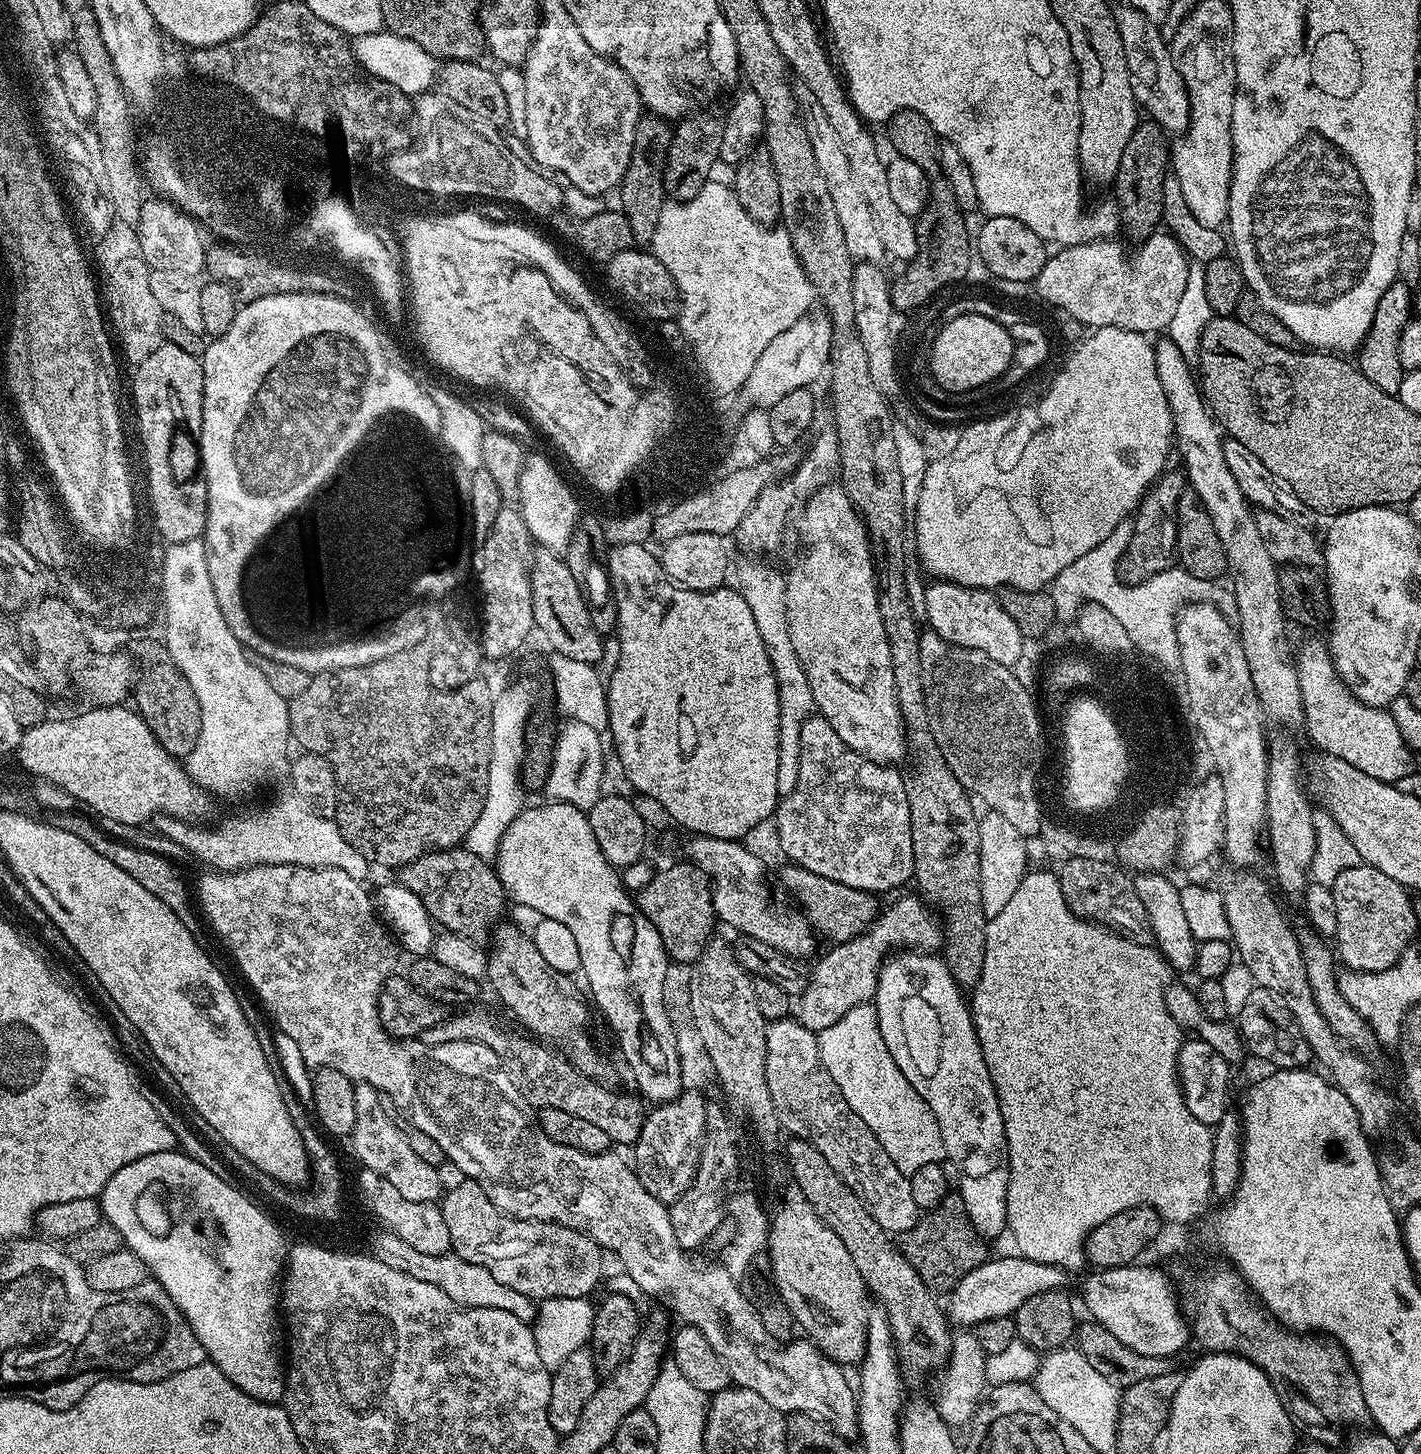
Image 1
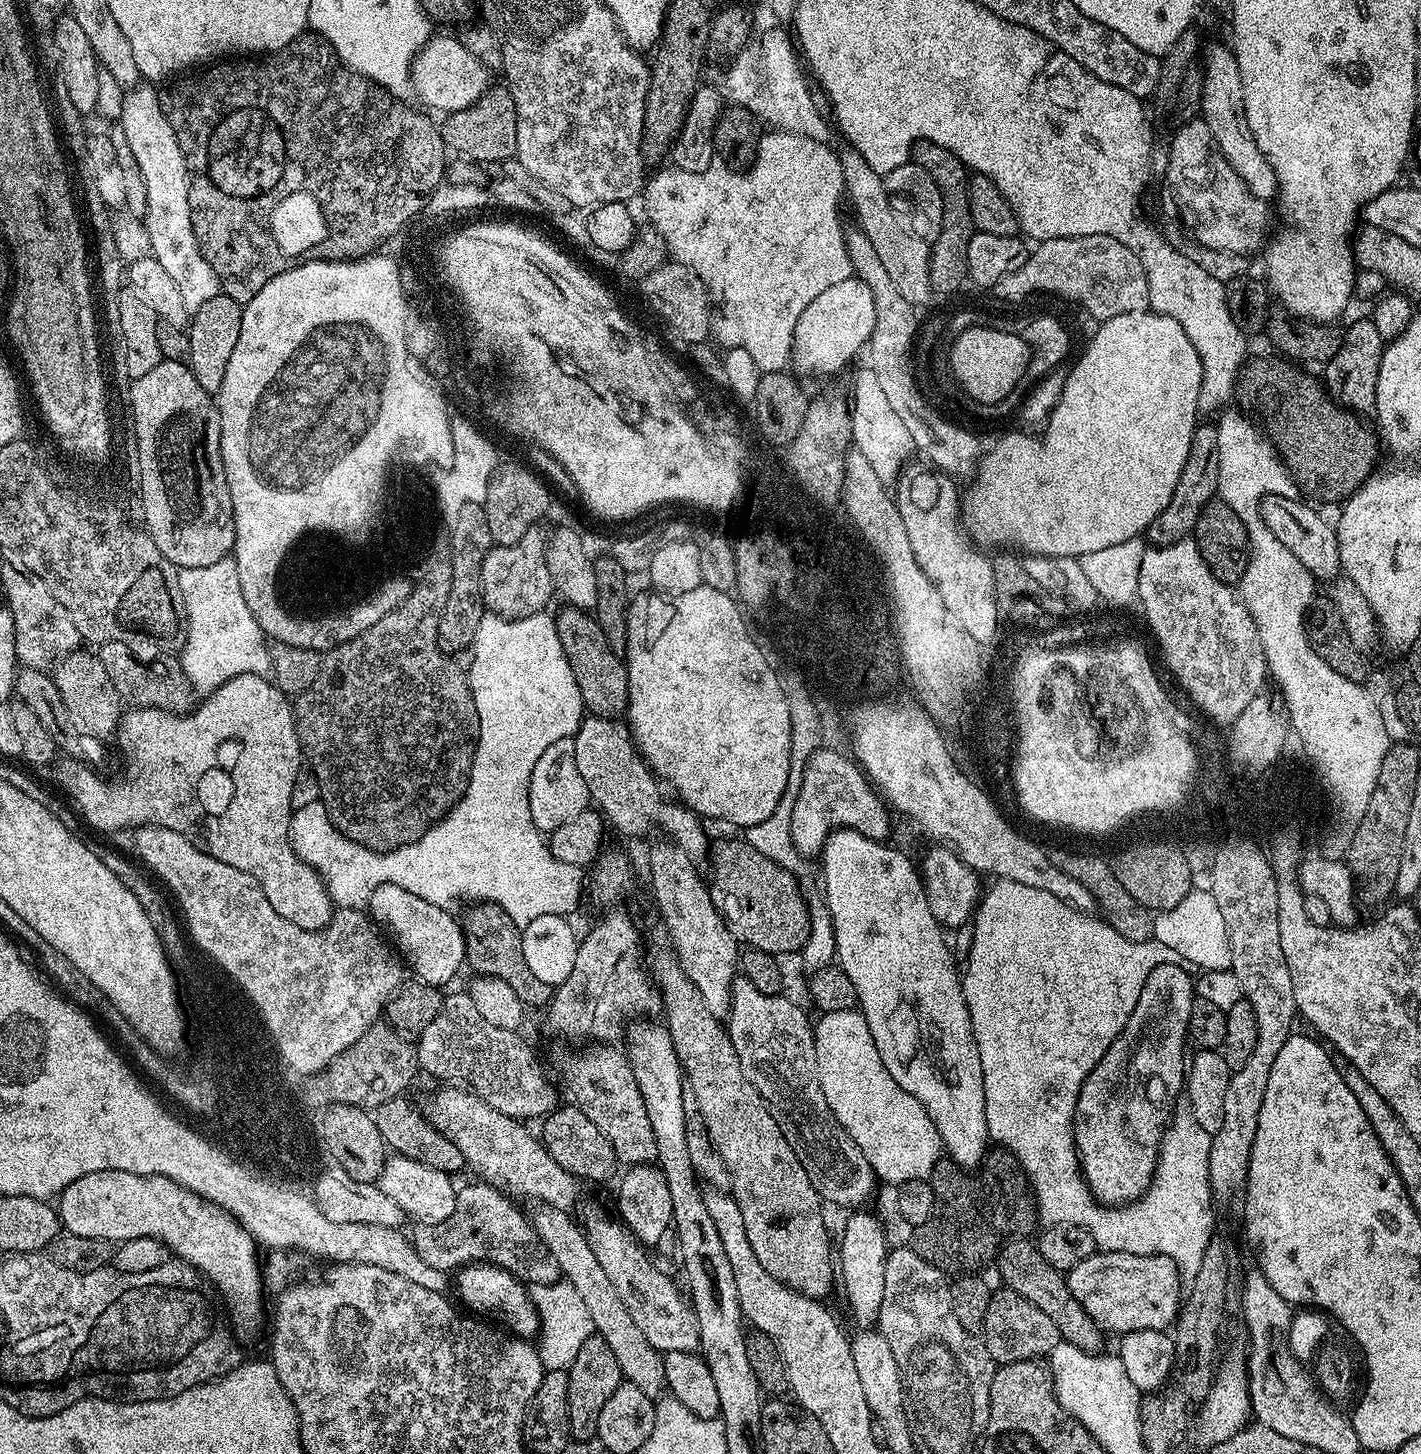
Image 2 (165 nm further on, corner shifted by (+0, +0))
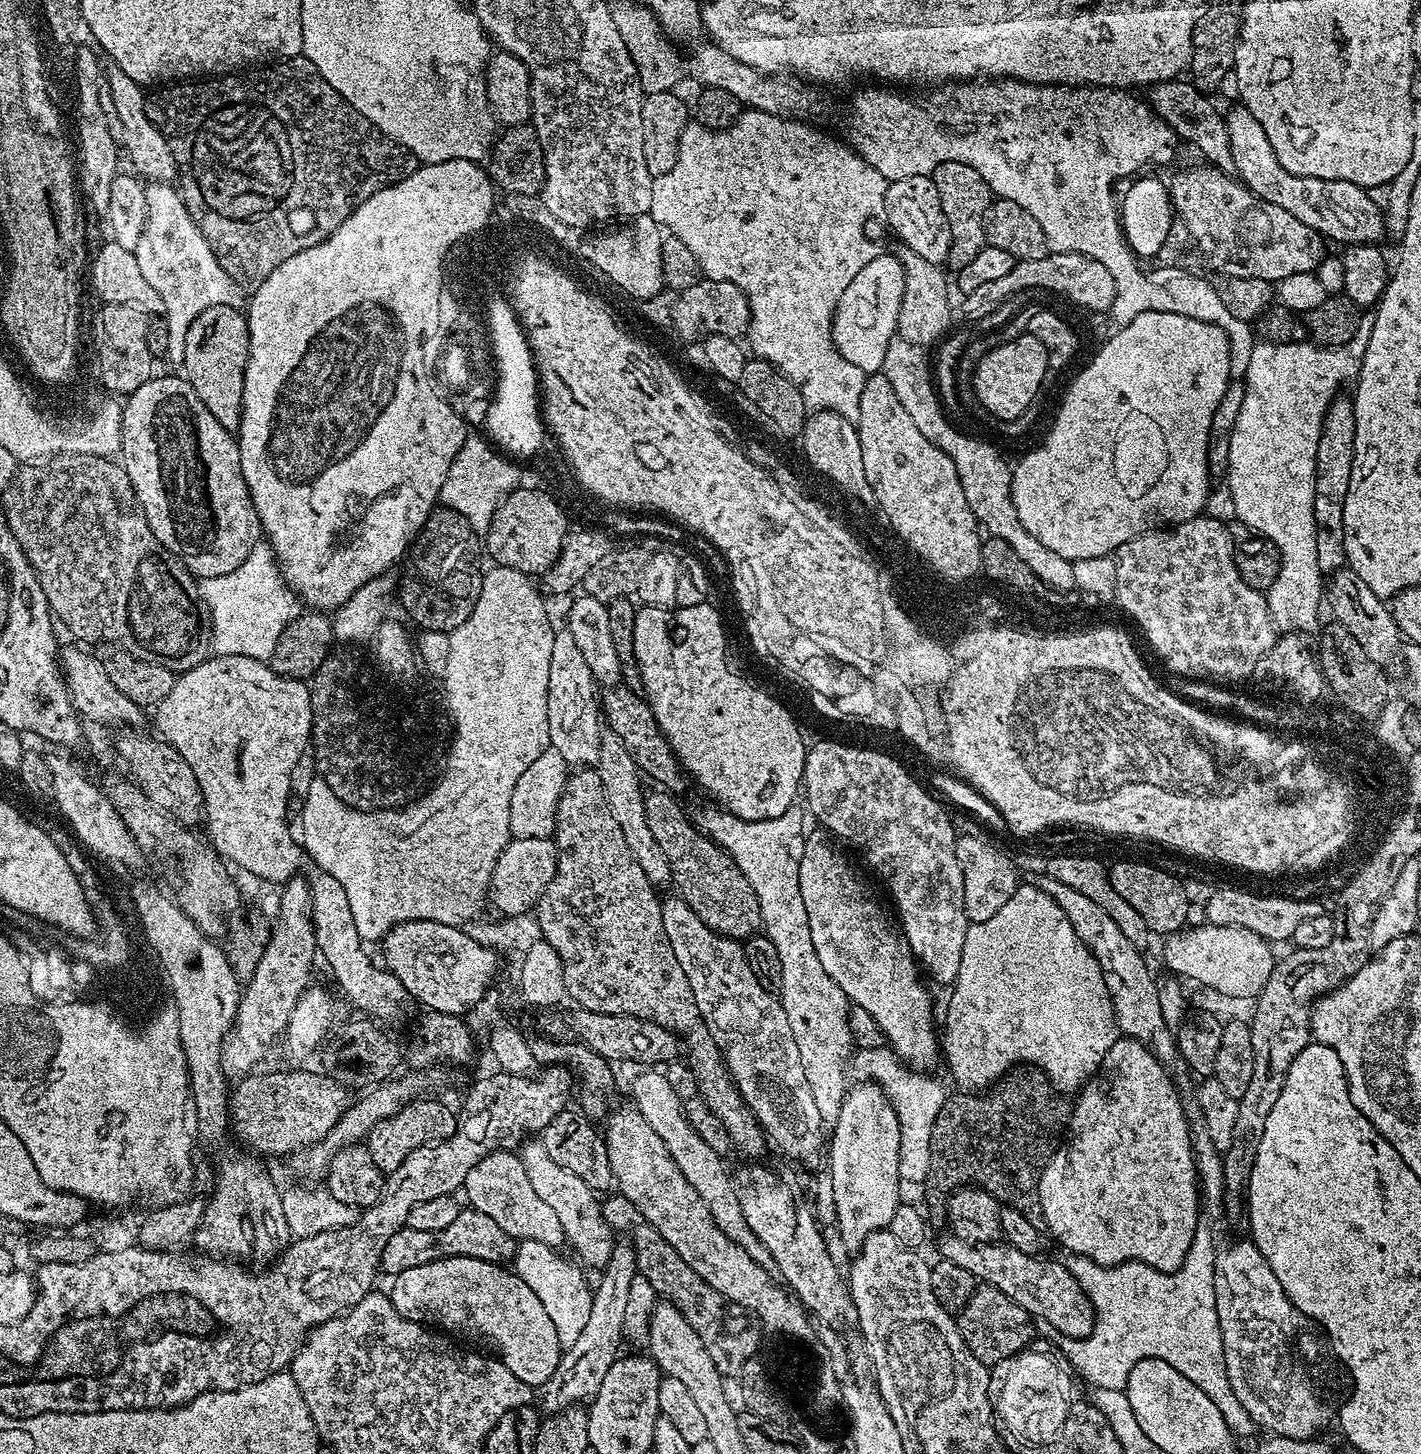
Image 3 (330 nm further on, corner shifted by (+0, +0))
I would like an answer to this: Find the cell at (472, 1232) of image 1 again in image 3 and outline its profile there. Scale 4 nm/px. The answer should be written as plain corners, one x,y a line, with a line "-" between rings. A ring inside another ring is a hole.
468,1206
460,1211
454,1222
450,1222
450,1226
446,1226
446,1230
427,1232
407,1226
398,1230
398,1234
394,1234
390,1242
386,1242
386,1250
382,1250
380,1272
384,1274
389,1272
389,1277
395,1278
398,1274
402,1274
402,1270
410,1270
414,1266
426,1266
435,1260
445,1260
455,1256
478,1258
491,1264
500,1264
511,1261
517,1247
517,1241
505,1234
498,1226
498,1222
494,1222
494,1218

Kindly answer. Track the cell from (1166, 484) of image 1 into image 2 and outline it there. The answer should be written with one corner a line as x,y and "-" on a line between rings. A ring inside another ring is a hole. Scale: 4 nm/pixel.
1215,426
1197,427
1190,442
1190,454
1186,458
1186,466
1182,466
1182,474
1178,478
1178,486
1174,486
1174,494
1170,494
1170,502
1154,522
1150,522
1146,536
1153,545
1165,546
1179,540
1189,539
1195,533
1196,523
1202,514
1202,506
1217,495
1218,486
1218,430

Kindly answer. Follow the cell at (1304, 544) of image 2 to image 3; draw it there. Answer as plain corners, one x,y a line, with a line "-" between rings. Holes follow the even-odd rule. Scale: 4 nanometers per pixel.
1345,566
1339,572
1331,573
1330,579
1326,584
1326,599
1332,607
1335,620
1346,628
1358,640
1363,650
1370,658
1380,664
1381,666
1387,665
1387,660
1397,655
1399,648
1402,644
1402,633
1399,628
1392,621
1392,614
1389,605
1385,603
1381,597
1374,594
1374,590
1366,580
1360,577
1359,572
1354,571
1350,566

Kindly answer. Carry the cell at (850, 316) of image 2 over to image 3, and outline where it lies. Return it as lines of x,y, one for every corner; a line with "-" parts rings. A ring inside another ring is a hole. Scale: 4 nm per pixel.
878,254
858,270
858,275
850,281
850,286
846,286
846,294
842,294
838,302
832,316
832,340
842,358
854,362
854,366
865,374
881,371
886,348
890,340
897,337
903,289
904,271
900,261
892,254

